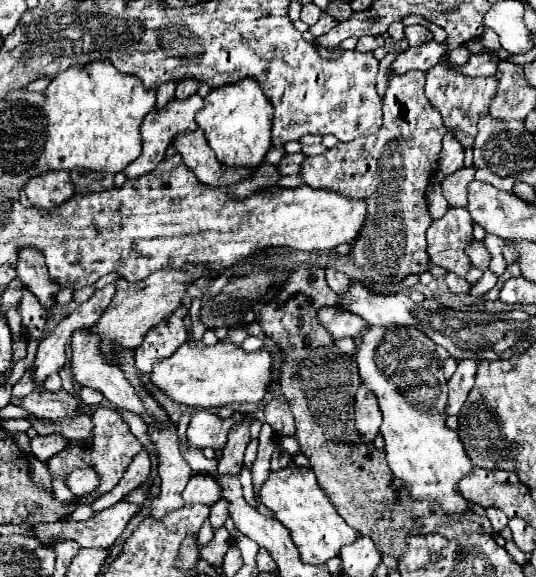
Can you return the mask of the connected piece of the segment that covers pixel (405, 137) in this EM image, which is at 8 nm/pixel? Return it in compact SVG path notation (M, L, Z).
M391 68L387 72L387 90L383 96L383 126L373 136L361 136L359 140L351 140L347 144L339 142L331 150L321 156L309 156L303 162L301 176L305 184L311 188L327 188L347 196L349 200L367 200L367 220L351 244L349 260L359 266L365 278L371 280L367 288L371 292L391 292L405 276L409 274L423 274L429 270L431 258L427 254L425 232L431 226L431 214L425 202L425 188L429 176L437 170L437 158L441 152L441 140L447 134L443 120L423 92L423 72L411 70L403 76L395 74Z

